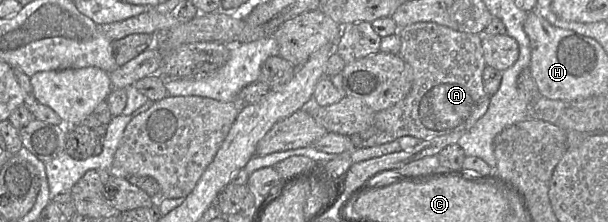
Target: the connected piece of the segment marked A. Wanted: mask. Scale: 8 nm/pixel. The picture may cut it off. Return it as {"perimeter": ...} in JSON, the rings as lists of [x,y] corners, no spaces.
{"perimeter":[[[417,22],[398,30],[401,39],[399,51],[411,67],[413,82],[409,93],[393,106],[377,111],[373,124],[359,134],[351,135],[355,148],[373,147],[392,142],[402,136],[421,140],[470,128],[487,111],[490,95],[483,84],[483,70],[487,65],[482,50],[482,35],[459,32],[435,22]]]}

